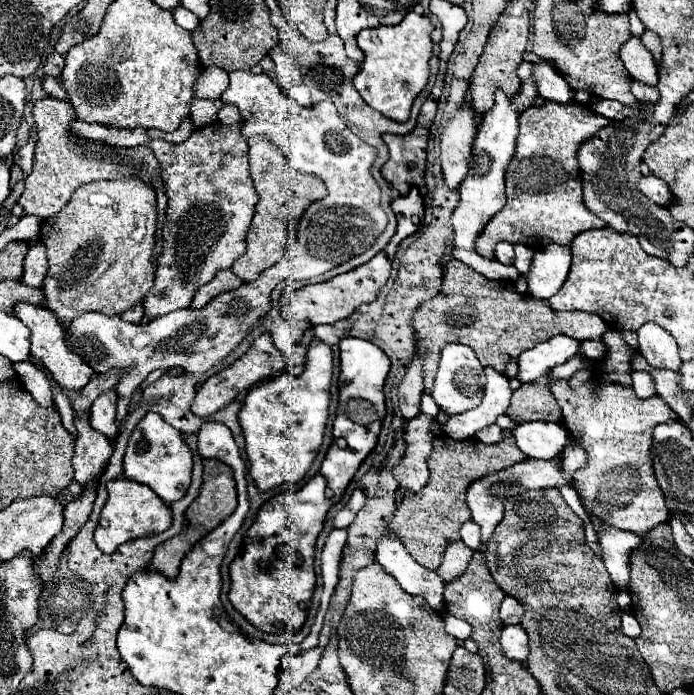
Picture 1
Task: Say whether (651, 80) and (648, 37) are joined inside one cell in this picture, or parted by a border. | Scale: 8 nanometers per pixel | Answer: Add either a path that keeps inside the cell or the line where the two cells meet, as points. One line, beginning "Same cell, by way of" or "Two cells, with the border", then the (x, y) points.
Two cells, with the border (640, 38), (642, 44), (650, 51), (650, 54), (654, 57), (654, 60), (656, 61), (656, 64), (658, 66)

